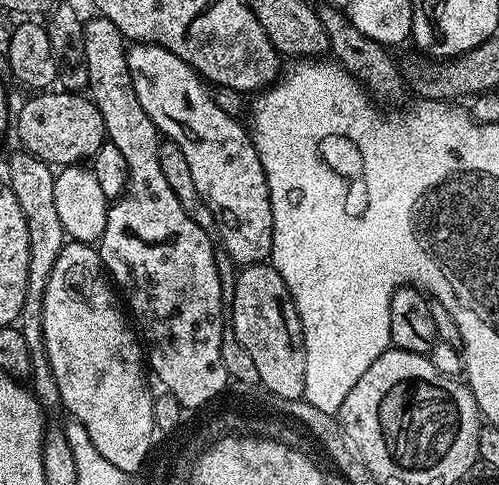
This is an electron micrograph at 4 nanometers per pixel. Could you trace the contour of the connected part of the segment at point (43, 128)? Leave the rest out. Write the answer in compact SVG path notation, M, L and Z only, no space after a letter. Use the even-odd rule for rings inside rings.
M60 91L59 100L47 104L46 95L35 94L19 112L22 147L51 166L82 165L98 157L107 137L107 127L95 101L81 94Z

